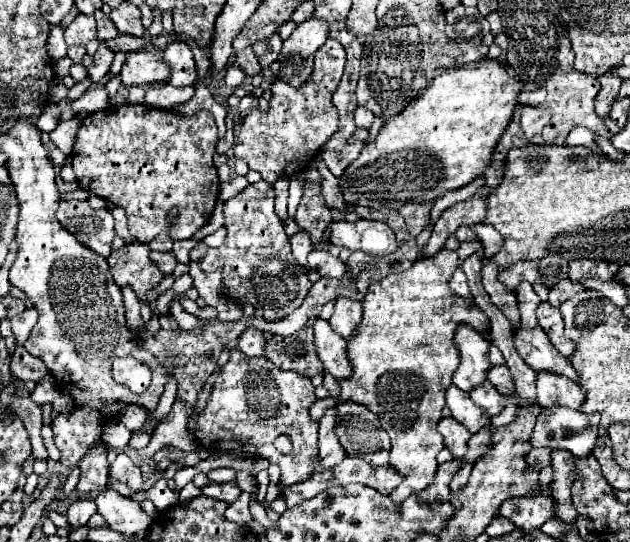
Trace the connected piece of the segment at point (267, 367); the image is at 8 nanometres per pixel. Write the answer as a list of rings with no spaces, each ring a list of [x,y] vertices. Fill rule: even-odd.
[[[234,348],[230,352],[228,364],[220,370],[216,378],[206,410],[198,418],[196,442],[210,452],[234,451],[238,454],[250,453],[251,456],[268,458],[272,464],[280,466],[282,470],[282,478],[280,478],[280,490],[282,490],[282,486],[304,482],[310,476],[314,462],[318,462],[318,456],[316,456],[318,454],[318,422],[310,420],[310,414],[308,414],[308,408],[314,404],[314,400],[316,400],[314,386],[306,376],[300,376],[296,372],[284,372],[276,368],[268,358],[248,358],[238,348]],[[280,434],[290,436],[290,442],[294,446],[292,454],[280,454],[274,448],[272,442]]]

